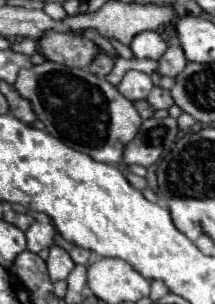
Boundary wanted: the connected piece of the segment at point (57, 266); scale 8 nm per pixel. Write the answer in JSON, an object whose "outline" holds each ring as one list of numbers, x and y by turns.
{"outline":[[60,246,50,248,50,256,48,256,46,264,48,264,48,272,50,272,52,282,66,280,70,276,70,272,74,270,74,266,76,266,74,260,70,258,70,254]]}

